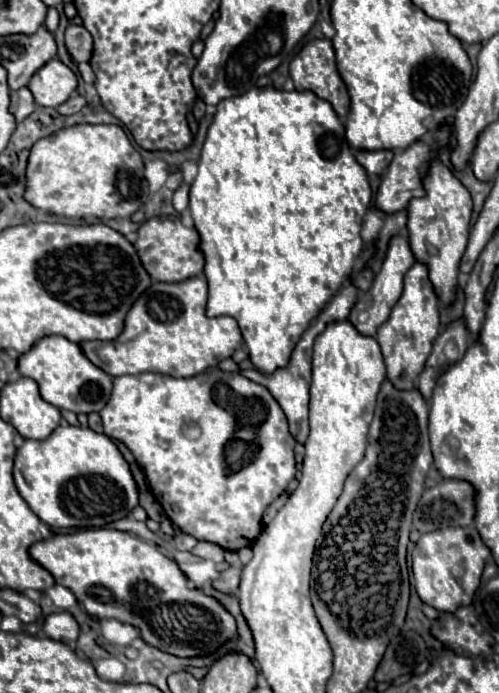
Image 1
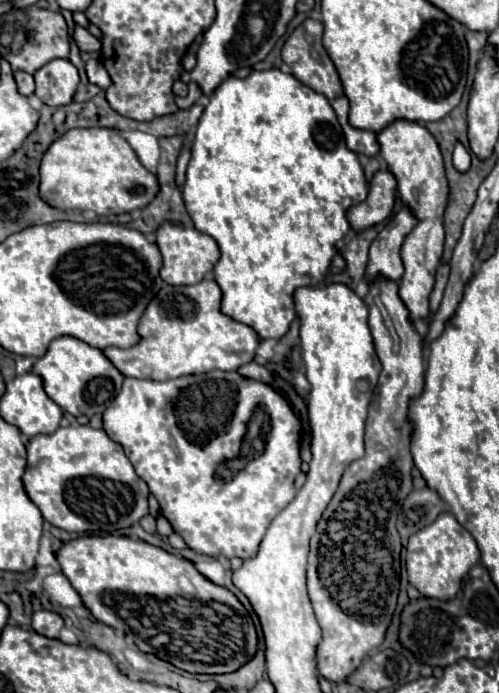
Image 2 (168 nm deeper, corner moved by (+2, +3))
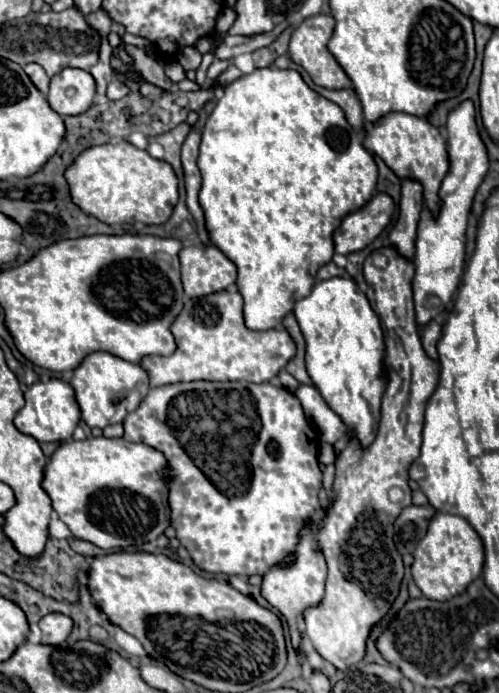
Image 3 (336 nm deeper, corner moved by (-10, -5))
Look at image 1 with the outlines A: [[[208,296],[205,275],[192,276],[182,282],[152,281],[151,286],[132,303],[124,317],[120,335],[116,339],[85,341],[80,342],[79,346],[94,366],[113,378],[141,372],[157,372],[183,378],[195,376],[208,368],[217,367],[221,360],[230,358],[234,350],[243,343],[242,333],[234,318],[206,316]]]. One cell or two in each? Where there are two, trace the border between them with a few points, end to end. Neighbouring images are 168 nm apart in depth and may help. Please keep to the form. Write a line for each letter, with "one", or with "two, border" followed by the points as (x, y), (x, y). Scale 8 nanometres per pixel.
A: one

